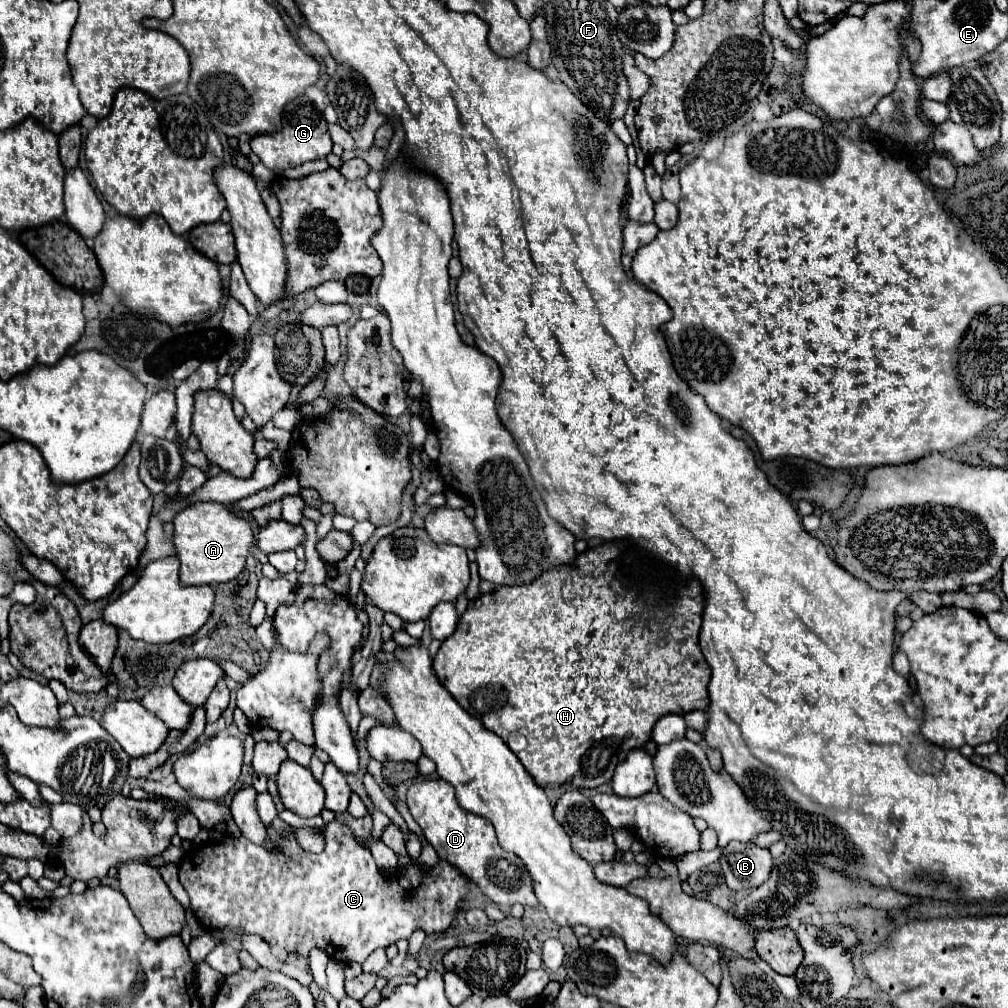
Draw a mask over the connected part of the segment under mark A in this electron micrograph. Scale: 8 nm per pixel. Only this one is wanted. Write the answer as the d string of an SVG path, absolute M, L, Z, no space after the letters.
M207 501L207 503L193 503L179 511L173 519L175 535L173 543L177 549L177 557L181 561L179 579L181 585L219 585L235 579L243 565L245 557L249 555L255 535L251 525L245 519L239 519L229 511L225 505Z

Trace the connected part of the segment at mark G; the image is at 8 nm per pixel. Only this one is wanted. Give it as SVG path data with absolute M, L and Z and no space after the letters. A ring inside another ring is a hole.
M305 95L287 103L281 131L271 133L271 135L255 135L249 145L265 167L269 167L271 171L279 171L279 173L291 167L299 167L313 159L323 159L331 153L331 137L327 131L327 121L323 113L313 105L313 101Z

